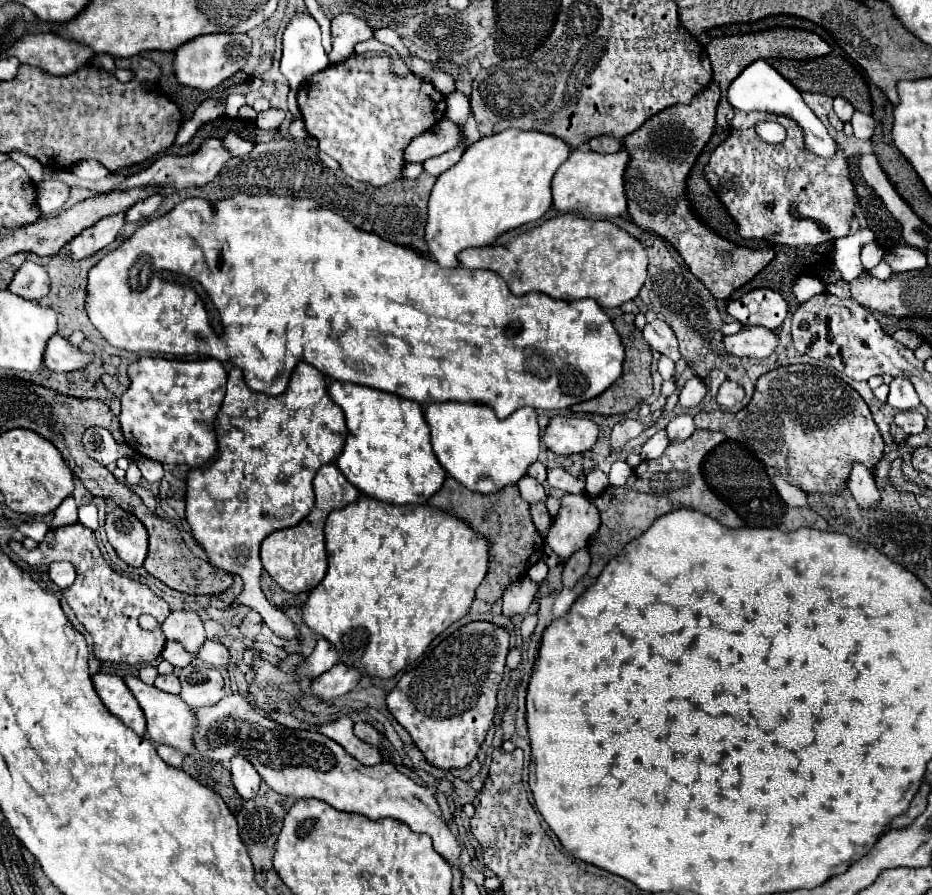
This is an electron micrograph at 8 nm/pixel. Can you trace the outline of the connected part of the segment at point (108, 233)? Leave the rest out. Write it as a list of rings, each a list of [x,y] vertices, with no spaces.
[[[119,212],[119,214],[99,220],[91,228],[85,228],[79,236],[75,236],[71,240],[71,244],[67,244],[71,258],[81,260],[81,258],[87,258],[87,256],[95,254],[97,250],[109,246],[115,240],[115,236],[119,234],[123,224],[125,224],[125,212]]]

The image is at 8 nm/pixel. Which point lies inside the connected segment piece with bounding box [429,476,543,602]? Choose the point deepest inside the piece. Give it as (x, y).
(504, 518)

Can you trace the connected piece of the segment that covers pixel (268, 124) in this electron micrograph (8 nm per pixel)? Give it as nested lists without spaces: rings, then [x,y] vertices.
[[[269,108],[265,112],[261,112],[255,120],[257,128],[263,128],[263,130],[271,130],[271,128],[279,128],[281,122],[285,120],[285,112],[283,110],[275,110],[275,108]]]

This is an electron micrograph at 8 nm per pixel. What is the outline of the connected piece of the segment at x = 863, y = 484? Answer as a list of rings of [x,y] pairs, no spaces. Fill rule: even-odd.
[[[853,462],[853,472],[849,472],[847,486],[849,486],[853,498],[859,502],[859,506],[871,508],[879,502],[879,490],[877,490],[873,474],[867,466],[861,466],[859,462]]]

